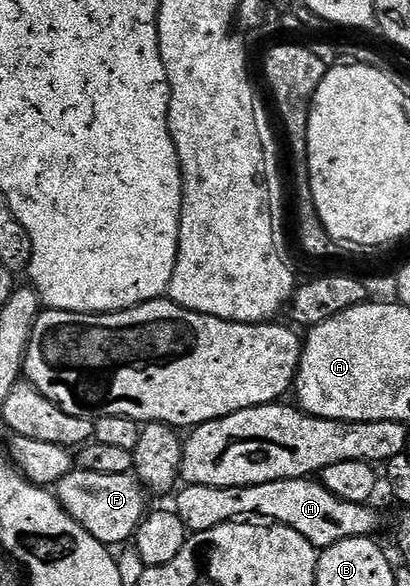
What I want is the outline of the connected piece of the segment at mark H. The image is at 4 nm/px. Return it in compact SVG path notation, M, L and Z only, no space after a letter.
M310 477L268 481L264 485L251 487L186 485L183 488L182 492L177 492L178 500L172 503L172 507L190 533L216 529L222 523L238 521L243 517L261 517L283 527L296 529L296 533L303 535L313 547L325 549L345 539L373 536L373 531L378 527L378 515L373 511L373 506L344 501L328 493L320 481Z

